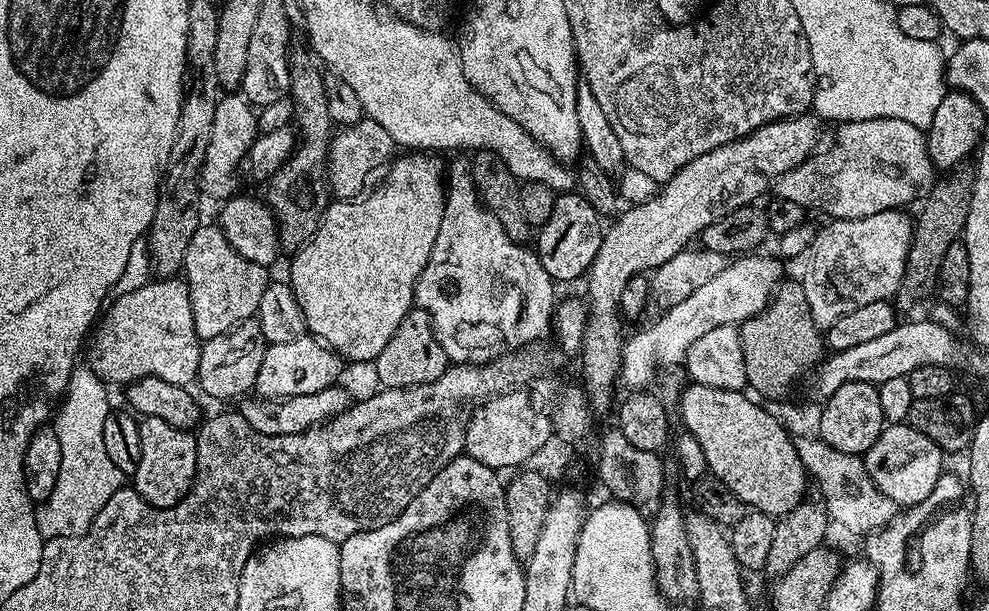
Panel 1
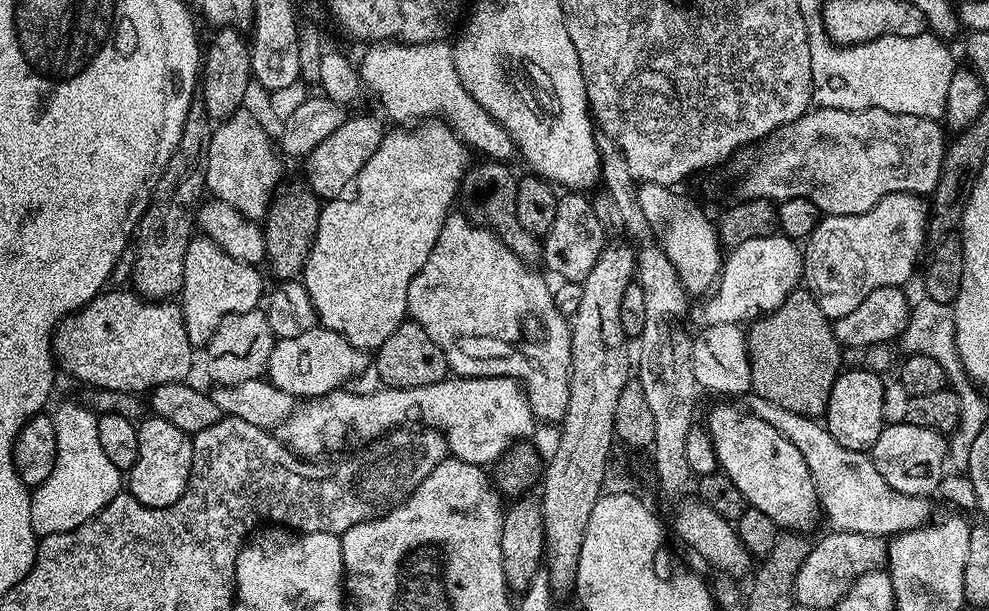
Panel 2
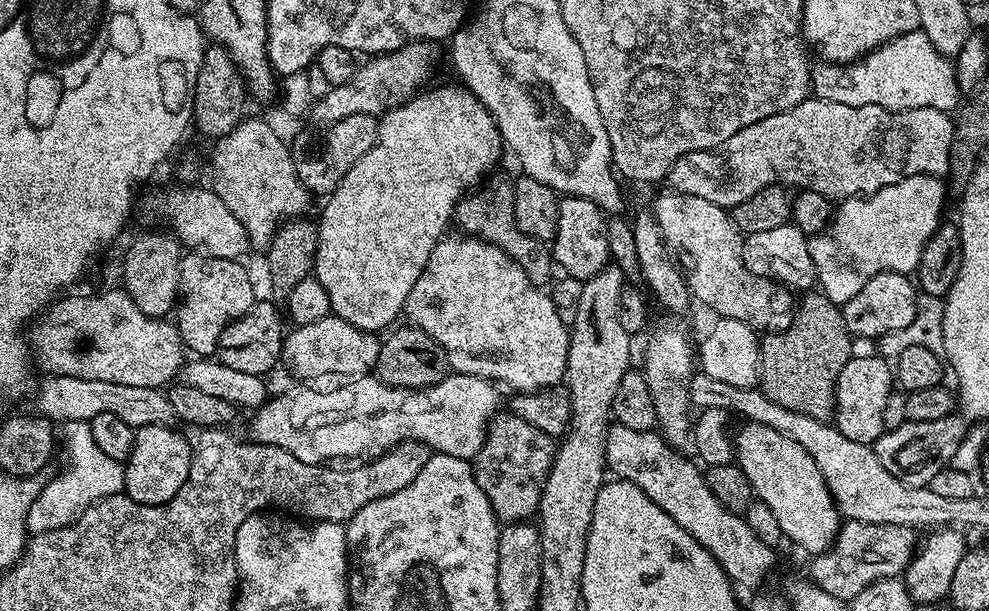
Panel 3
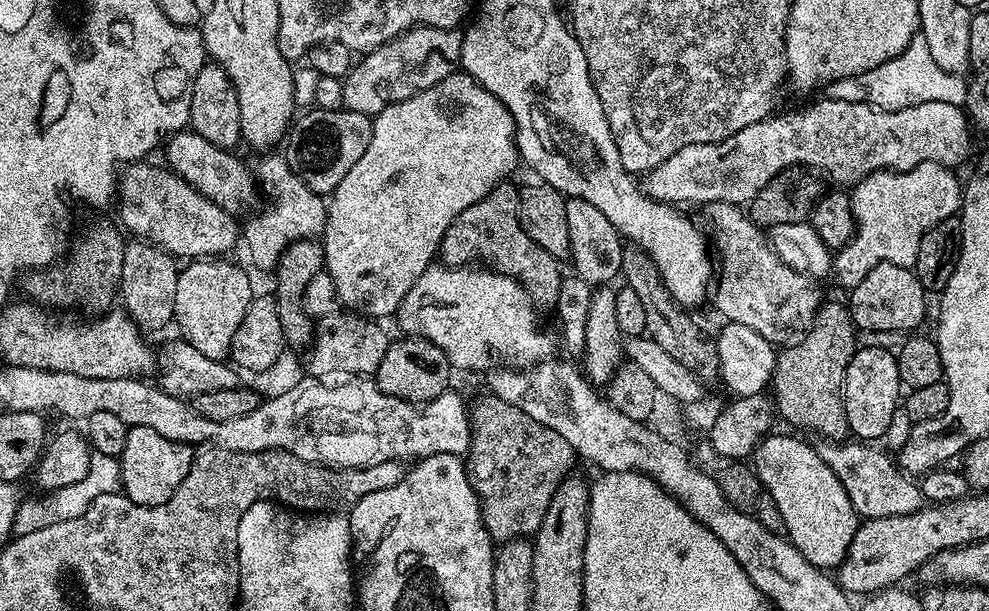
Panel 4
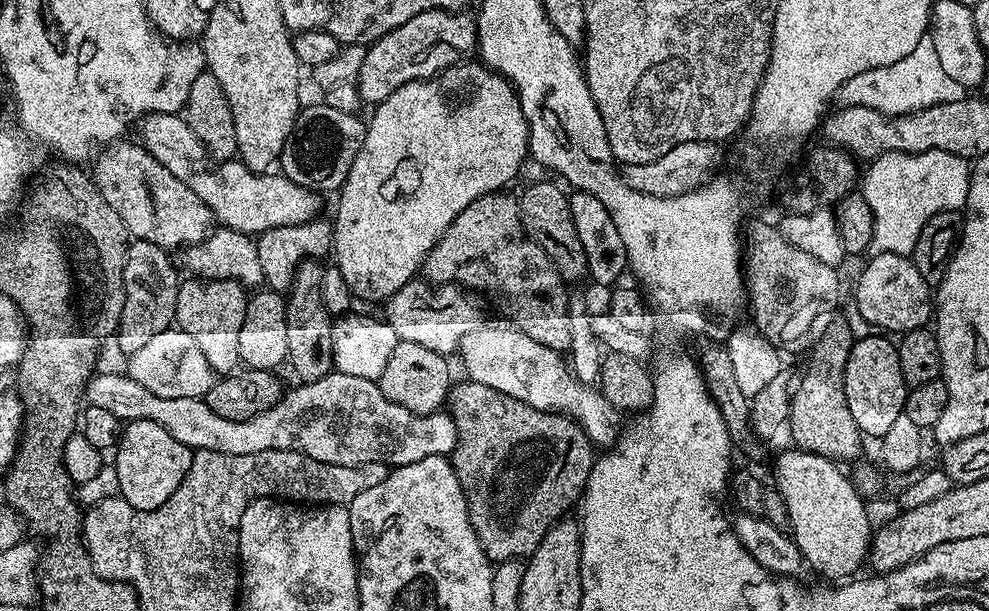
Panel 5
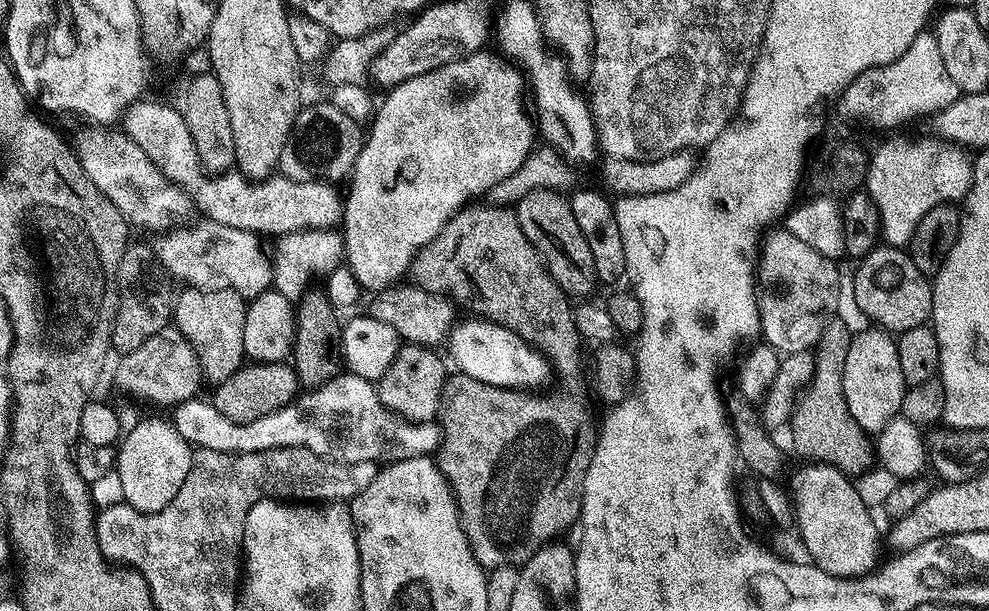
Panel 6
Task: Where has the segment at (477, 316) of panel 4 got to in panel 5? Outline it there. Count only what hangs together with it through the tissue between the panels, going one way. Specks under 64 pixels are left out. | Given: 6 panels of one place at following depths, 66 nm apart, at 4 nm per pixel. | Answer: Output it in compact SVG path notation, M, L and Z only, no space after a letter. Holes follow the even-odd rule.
M414 278L402 290L383 301L383 319L394 326L397 340L418 342L418 346L426 346L426 350L434 350L445 354L455 353L460 340L474 326L472 320L476 316L476 308L472 305L469 293L455 284L429 284L423 278Z

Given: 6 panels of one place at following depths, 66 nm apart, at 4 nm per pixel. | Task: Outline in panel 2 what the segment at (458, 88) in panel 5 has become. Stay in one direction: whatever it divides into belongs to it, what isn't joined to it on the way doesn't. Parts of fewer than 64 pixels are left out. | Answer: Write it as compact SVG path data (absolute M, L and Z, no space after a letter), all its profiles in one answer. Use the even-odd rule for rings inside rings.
M432 118L428 121L417 123L412 127L396 126L392 129L387 133L378 150L374 154L370 154L370 162L366 162L366 166L362 166L362 170L356 175L354 181L356 197L353 200L337 198L325 203L321 207L320 217L318 218L318 234L314 238L308 261L305 262L302 273L304 285L310 294L310 302L314 302L317 321L323 327L342 334L355 348L363 348L365 350L380 348L382 342L386 342L386 338L390 338L390 334L394 334L394 330L398 330L398 326L404 323L408 316L406 294L410 290L410 282L414 278L414 274L418 274L418 270L422 270L422 266L426 263L426 258L430 258L430 250L434 250L434 246L438 242L438 234L444 225L444 219L449 216L450 209L453 207L453 205L451 206L452 199L455 196L457 199L458 193L462 188L464 173L470 167L470 159L468 160L469 149L462 146L462 141L456 135L455 129L443 119Z

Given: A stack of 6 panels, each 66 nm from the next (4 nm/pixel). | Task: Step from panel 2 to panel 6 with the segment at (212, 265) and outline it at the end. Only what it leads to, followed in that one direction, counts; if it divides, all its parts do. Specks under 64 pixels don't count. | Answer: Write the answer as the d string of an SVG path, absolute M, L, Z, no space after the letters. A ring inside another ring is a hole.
M227 286L209 292L190 287L185 287L183 291L174 300L174 326L190 342L200 364L201 377L205 381L222 381L237 372L246 360L242 346L245 297Z

